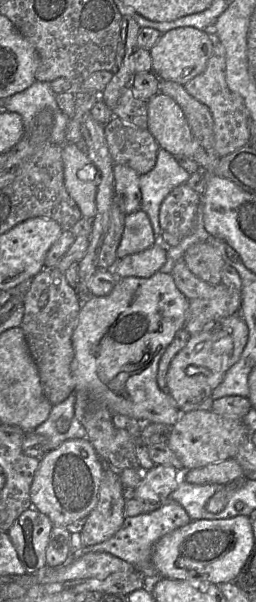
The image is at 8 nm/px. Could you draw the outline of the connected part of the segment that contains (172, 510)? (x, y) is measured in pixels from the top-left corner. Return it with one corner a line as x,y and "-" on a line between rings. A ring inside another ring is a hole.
167,499
160,508
150,513
125,517
122,526
110,539
93,546
83,546
73,555
70,554
69,561
78,559
88,553
107,552
130,563
134,570
147,578
148,582
153,581
159,578
152,562
155,544
166,534
189,524
191,521
187,512
180,504
172,499

